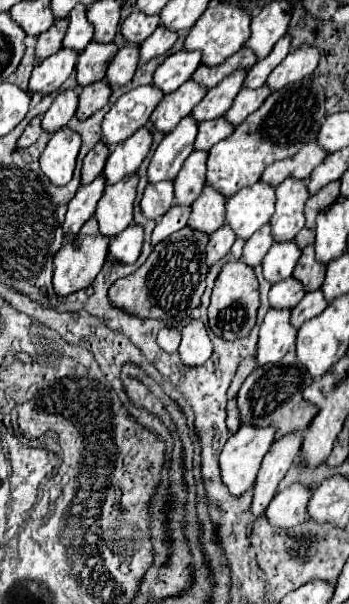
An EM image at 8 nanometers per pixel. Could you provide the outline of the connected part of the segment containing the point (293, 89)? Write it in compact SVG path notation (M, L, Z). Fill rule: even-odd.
M318 82L286 86L286 90L272 92L254 114L236 126L232 136L212 146L206 186L218 190L224 198L232 198L238 190L256 184L270 164L292 158L302 146L314 142L324 118L324 88Z

